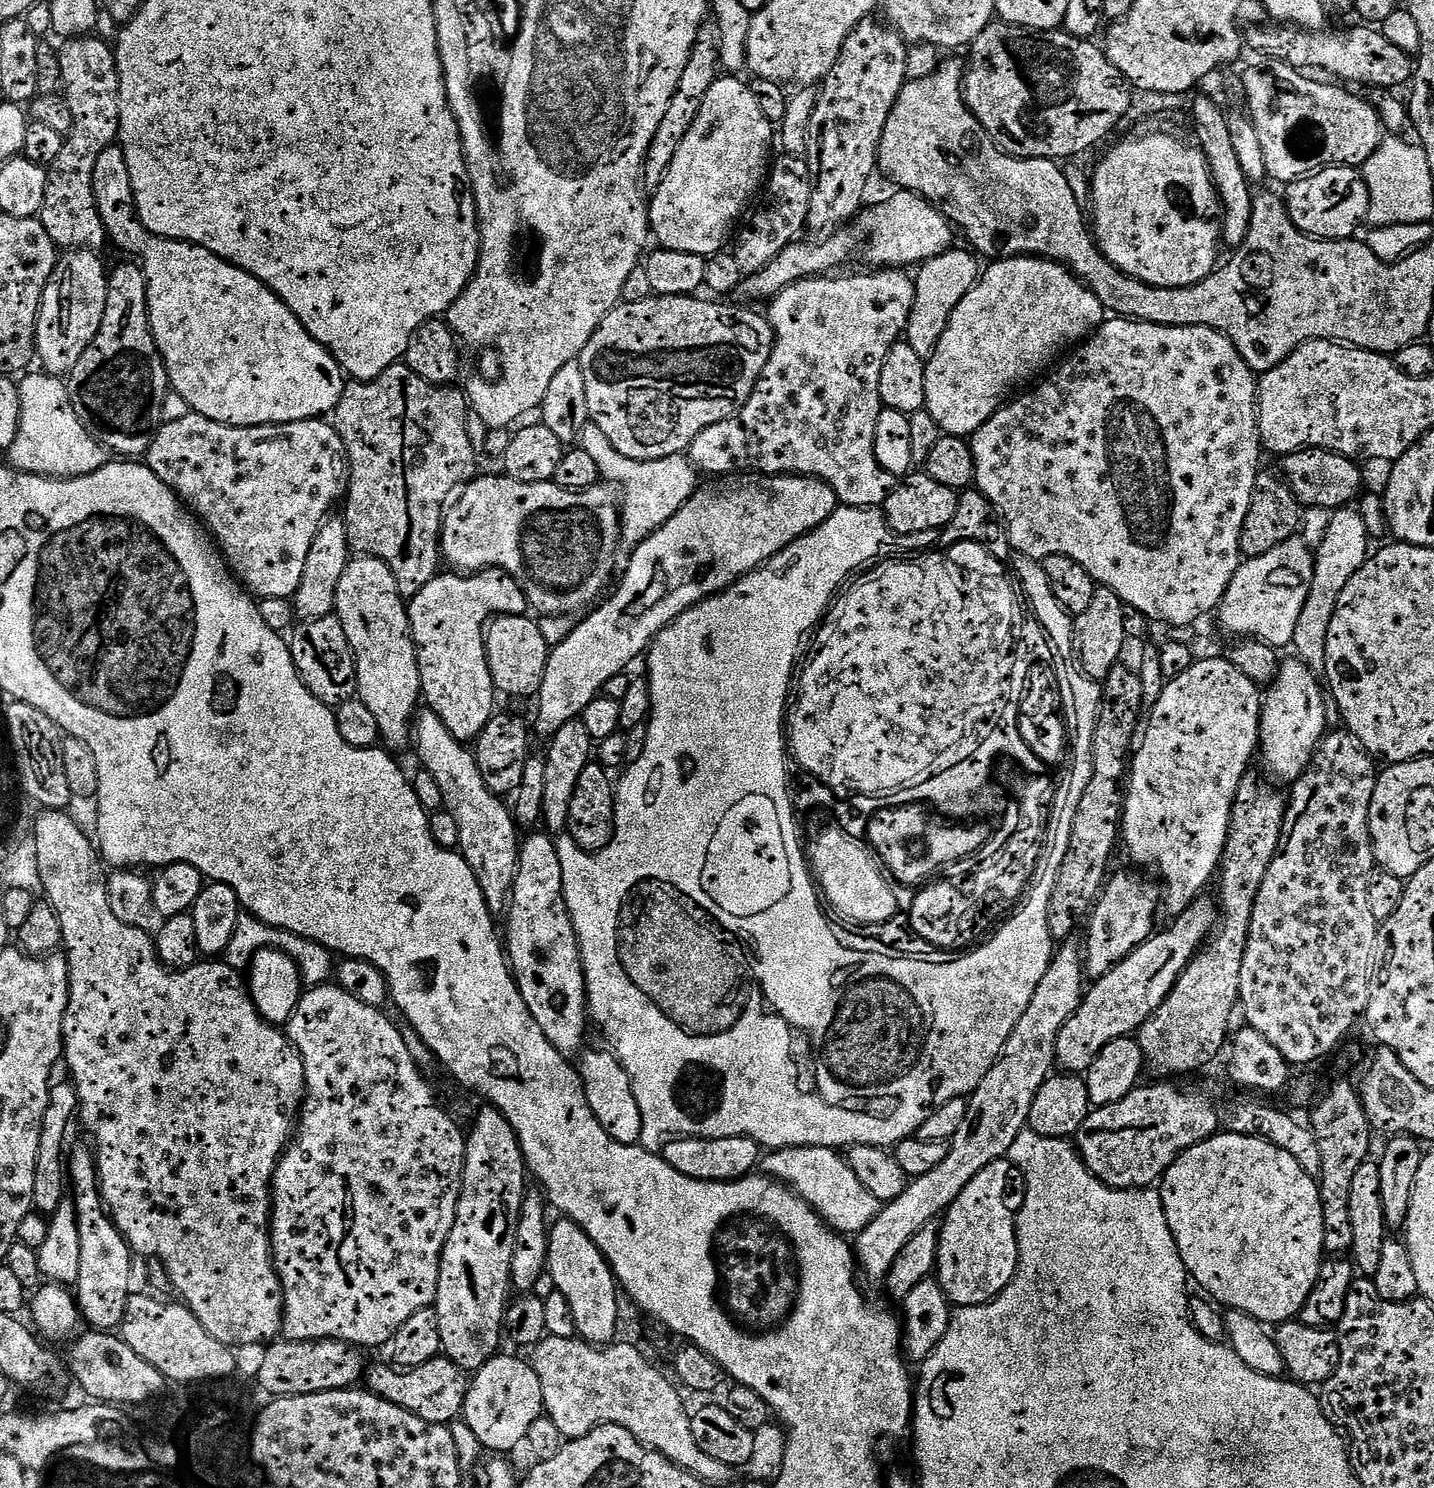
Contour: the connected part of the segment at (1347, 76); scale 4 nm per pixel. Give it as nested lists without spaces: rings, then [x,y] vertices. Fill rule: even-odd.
[[[1252,26],[1246,32],[1246,44],[1250,49],[1261,52],[1264,58],[1268,60],[1280,60],[1283,64],[1288,64],[1292,68],[1301,70],[1312,70],[1308,68],[1317,68],[1320,72],[1329,72],[1332,77],[1340,82],[1352,84],[1366,84],[1371,88],[1386,88],[1399,90],[1404,84],[1407,85],[1414,75],[1414,56],[1413,53],[1406,50],[1398,50],[1390,38],[1384,36],[1383,31],[1377,30],[1372,26],[1360,26],[1364,28],[1352,28],[1349,32],[1328,32],[1321,30],[1319,32],[1309,32],[1301,30],[1295,26],[1272,26],[1276,28],[1264,28],[1265,26]]]

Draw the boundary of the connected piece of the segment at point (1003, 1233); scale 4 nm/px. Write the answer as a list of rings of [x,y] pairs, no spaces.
[[[995,1160],[958,1194],[943,1217],[935,1275],[948,1295],[949,1305],[969,1308],[988,1304],[1014,1278],[1018,1266],[1016,1216],[1008,1209],[1007,1200],[1012,1175],[1011,1160]]]

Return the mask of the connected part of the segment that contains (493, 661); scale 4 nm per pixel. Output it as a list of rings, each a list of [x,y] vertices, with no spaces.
[[[525,614],[523,616],[498,616],[495,617],[487,625],[486,628],[486,641],[485,644],[488,650],[488,665],[490,666],[490,674],[492,675],[492,681],[496,687],[497,693],[503,694],[504,692],[508,696],[532,696],[532,698],[539,697],[540,691],[542,690],[542,684],[546,678],[546,666],[548,665],[548,657],[550,655],[550,647],[546,638],[543,637],[542,630],[540,629],[539,623],[534,619],[531,620],[531,615]]]

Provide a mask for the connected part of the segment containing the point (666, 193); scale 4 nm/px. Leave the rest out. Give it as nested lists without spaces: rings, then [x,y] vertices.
[[[724,74],[713,82],[694,126],[686,134],[682,146],[678,146],[678,154],[674,154],[674,162],[664,179],[664,185],[653,195],[656,197],[651,197],[648,223],[651,235],[660,248],[698,254],[705,258],[725,251],[741,223],[740,215],[748,199],[755,192],[757,195],[766,183],[770,171],[768,151],[772,148],[774,125],[766,118],[766,114],[762,114],[758,98],[742,80],[735,75]]]

